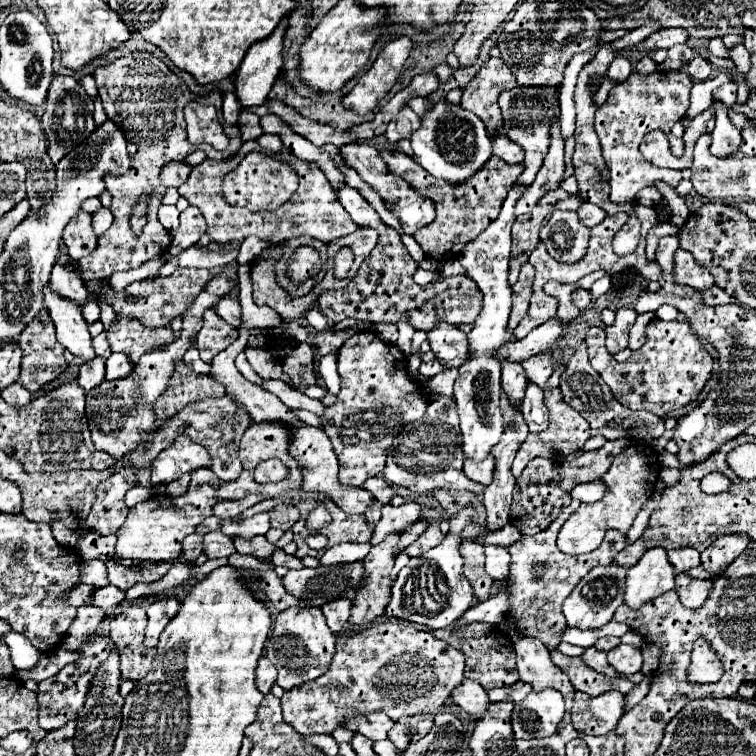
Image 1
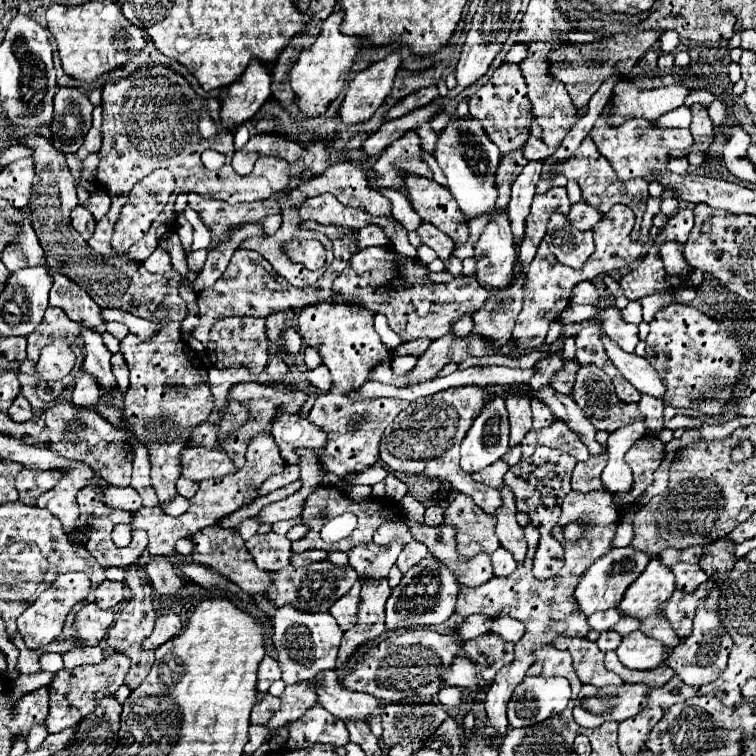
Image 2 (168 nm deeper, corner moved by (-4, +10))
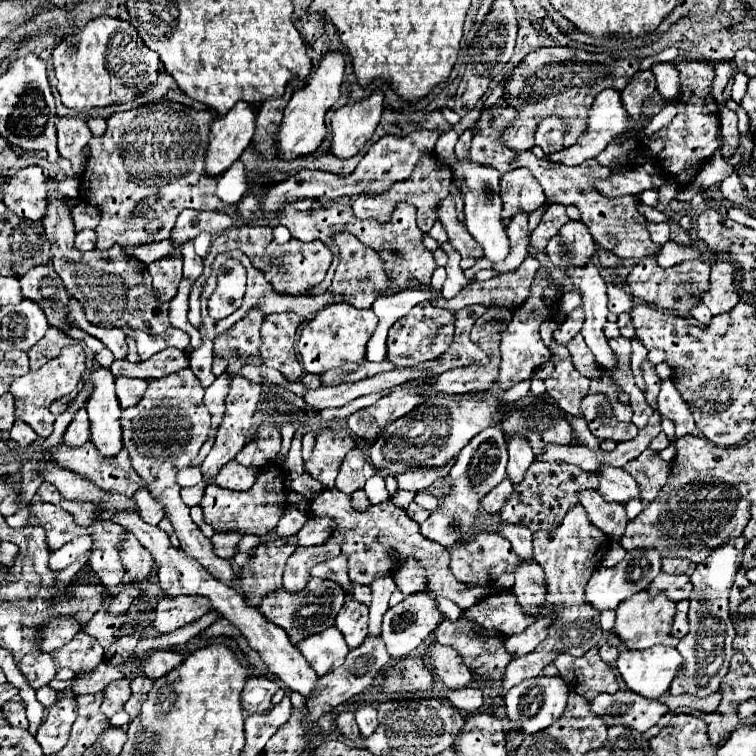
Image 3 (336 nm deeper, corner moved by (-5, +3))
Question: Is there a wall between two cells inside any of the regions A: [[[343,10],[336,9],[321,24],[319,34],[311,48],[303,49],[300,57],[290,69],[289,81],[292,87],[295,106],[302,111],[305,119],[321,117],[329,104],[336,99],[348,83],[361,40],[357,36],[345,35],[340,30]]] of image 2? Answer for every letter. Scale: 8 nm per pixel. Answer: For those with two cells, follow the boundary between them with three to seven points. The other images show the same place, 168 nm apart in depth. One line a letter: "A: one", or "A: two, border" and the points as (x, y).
A: one

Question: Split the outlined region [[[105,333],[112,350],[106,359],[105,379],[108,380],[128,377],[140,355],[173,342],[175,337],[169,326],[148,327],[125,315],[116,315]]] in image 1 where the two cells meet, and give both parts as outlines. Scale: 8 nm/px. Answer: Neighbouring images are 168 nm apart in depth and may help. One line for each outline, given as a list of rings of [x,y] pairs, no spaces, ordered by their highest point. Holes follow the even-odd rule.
[[[116,315],[105,333],[111,350],[128,354],[133,364],[139,361],[140,355],[173,342],[175,337],[169,326],[148,327],[125,315]]]
[[[112,351],[110,357],[106,359],[105,379],[128,377],[133,365],[132,361],[129,361],[128,354]]]

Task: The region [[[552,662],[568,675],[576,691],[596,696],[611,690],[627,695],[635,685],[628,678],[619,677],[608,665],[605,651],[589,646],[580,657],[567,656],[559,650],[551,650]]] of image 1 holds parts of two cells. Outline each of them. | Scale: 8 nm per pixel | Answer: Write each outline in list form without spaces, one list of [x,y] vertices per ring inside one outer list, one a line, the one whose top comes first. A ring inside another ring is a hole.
[[[594,645],[586,648],[586,652],[579,658],[582,658],[582,661],[586,663],[586,665],[594,668],[597,672],[608,677],[618,676],[615,670],[611,669],[611,666],[608,665],[606,652],[598,650]]]
[[[551,650],[552,662],[568,675],[576,691],[596,696],[611,690],[627,695],[635,685],[625,677],[608,677],[586,665],[582,658],[567,656],[559,650]]]

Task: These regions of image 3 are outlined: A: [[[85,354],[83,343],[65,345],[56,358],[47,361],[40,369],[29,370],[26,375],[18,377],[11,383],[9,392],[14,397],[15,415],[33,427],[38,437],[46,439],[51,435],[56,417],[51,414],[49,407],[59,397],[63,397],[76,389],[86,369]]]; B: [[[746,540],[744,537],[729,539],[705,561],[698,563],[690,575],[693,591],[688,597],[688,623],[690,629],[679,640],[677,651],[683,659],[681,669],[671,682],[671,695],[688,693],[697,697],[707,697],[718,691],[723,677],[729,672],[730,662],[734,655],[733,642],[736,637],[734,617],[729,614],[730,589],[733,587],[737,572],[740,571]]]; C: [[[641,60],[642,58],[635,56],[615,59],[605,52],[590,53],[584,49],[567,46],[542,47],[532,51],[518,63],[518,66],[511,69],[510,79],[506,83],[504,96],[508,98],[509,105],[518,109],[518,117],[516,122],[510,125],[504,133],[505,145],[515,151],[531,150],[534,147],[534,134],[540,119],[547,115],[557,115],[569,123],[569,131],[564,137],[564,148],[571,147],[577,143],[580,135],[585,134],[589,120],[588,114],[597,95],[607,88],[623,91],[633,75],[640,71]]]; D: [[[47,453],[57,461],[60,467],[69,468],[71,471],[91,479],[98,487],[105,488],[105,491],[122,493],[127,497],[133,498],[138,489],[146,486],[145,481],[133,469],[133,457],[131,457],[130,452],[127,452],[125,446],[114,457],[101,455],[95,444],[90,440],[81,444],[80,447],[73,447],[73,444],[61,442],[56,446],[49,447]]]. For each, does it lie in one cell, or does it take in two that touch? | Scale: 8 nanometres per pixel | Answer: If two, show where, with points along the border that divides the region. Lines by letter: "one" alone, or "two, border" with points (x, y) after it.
A: one
B: one
C: one
D: one

